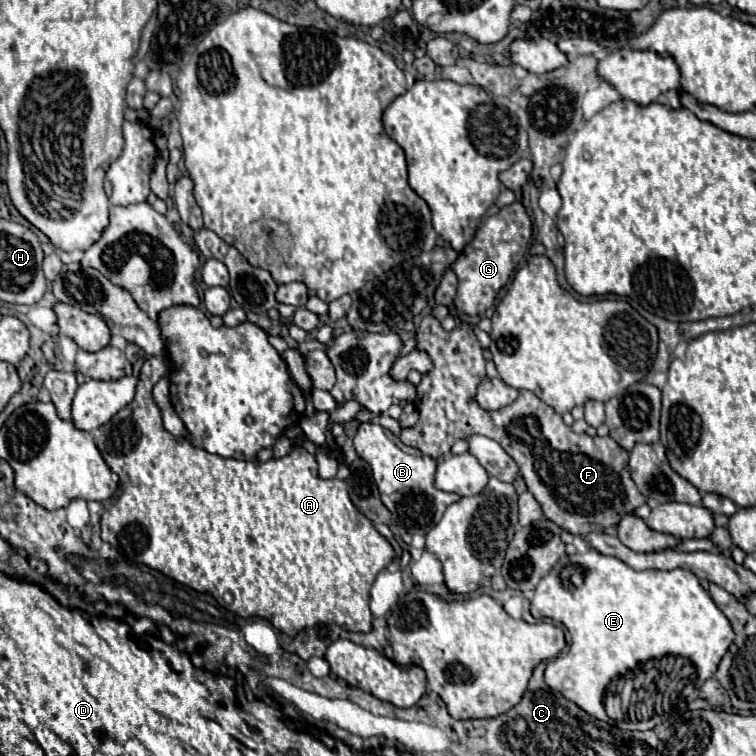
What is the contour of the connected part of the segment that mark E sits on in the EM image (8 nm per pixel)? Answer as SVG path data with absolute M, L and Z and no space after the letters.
M589 550L585 554L573 554L563 556L547 576L541 578L541 582L535 588L535 596L531 600L531 614L533 618L547 616L551 620L559 620L567 626L571 634L571 648L567 654L557 656L557 660L551 660L545 668L545 684L557 692L561 692L567 700L575 702L581 710L591 714L597 720L603 720L618 728L629 731L637 731L633 726L639 720L631 721L628 718L612 720L607 718L603 708L603 692L611 678L625 675L627 670L637 668L639 664L663 658L663 656L683 656L691 662L695 670L693 684L699 688L707 678L711 678L717 670L719 660L729 650L733 642L733 628L727 620L727 616L713 604L711 596L703 590L697 576L689 570L643 570L637 572L629 568L625 562L613 556L599 554L597 550Z

